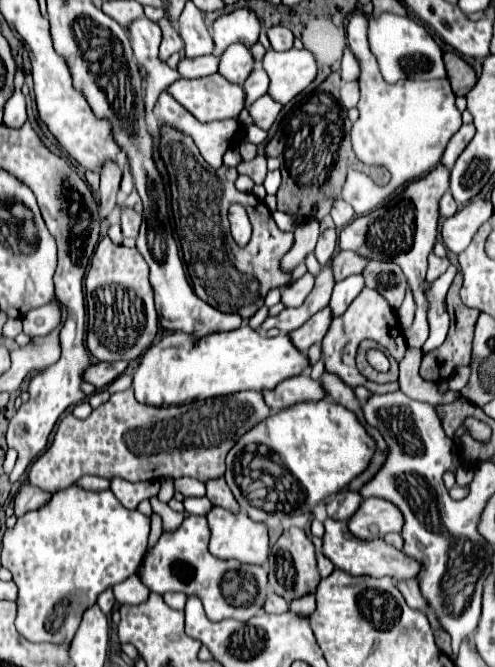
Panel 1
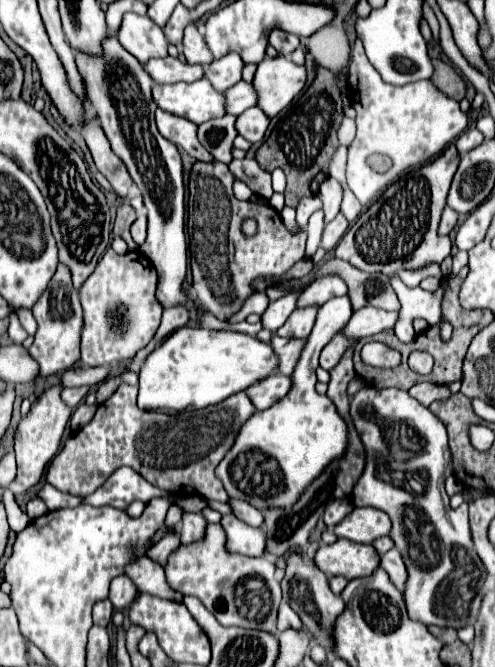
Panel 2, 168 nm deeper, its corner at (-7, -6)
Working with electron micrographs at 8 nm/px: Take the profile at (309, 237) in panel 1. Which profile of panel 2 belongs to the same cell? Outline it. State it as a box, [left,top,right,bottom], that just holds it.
[318,180,342,224]

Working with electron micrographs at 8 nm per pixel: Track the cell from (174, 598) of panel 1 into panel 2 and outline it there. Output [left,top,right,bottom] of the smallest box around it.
[126,556,182,602]

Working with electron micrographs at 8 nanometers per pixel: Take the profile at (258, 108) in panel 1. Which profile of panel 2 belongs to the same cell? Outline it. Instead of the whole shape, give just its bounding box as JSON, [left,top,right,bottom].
[238,106,270,142]

